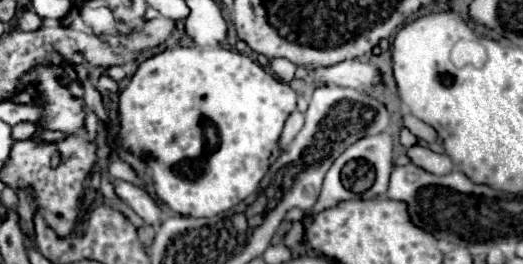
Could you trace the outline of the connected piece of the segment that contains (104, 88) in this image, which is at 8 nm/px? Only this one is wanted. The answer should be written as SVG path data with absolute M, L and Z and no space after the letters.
M101 76L101 78L97 80L95 88L99 90L99 94L101 94L101 96L109 96L109 94L113 94L113 92L117 92L117 90L119 90L117 82L115 82L115 80L111 80L109 76Z

